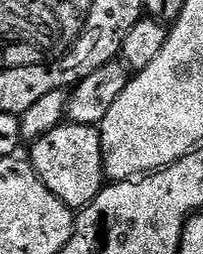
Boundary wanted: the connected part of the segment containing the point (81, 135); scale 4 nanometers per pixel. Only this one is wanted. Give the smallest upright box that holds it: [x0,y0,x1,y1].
[31,123,106,211]

